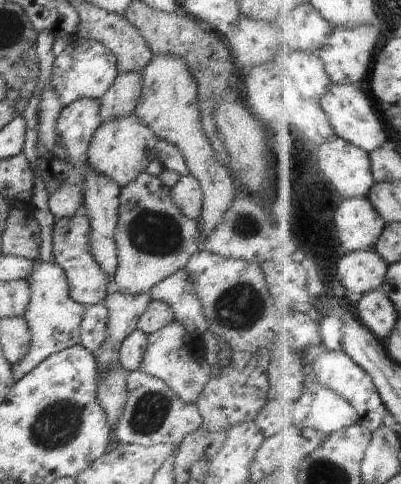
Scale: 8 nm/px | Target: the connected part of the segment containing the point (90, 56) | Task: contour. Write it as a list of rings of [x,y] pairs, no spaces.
[[[75,36],[70,39],[59,56],[56,56],[49,83],[59,96],[63,107],[81,98],[100,100],[117,78],[119,74],[117,67],[115,55],[105,44]]]

